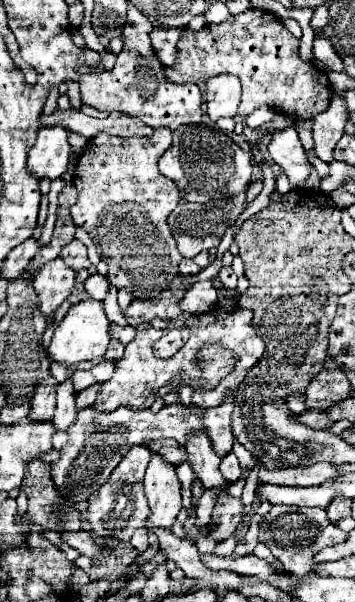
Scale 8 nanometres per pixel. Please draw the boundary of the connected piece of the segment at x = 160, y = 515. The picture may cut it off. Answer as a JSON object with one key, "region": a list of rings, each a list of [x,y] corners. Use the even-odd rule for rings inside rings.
{"region":[[[151,452],[151,460],[145,472],[145,496],[151,508],[151,518],[147,524],[151,546],[137,556],[135,564],[147,562],[147,558],[159,550],[159,542],[151,528],[171,528],[177,512],[181,510],[181,482],[175,474],[175,466],[157,452]]]}

